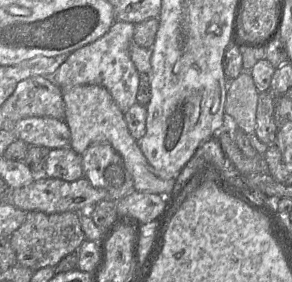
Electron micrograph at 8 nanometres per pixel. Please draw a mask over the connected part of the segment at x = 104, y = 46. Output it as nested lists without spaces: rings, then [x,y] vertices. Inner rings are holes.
[[[116,21],[110,30],[96,41],[72,52],[52,76],[59,87],[99,85],[108,90],[124,113],[137,103],[140,73],[130,57],[130,45],[135,24]]]

